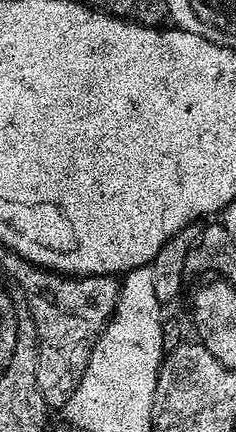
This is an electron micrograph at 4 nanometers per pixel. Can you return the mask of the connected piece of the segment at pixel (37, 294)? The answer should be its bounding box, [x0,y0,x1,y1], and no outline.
[16,262,120,407]

